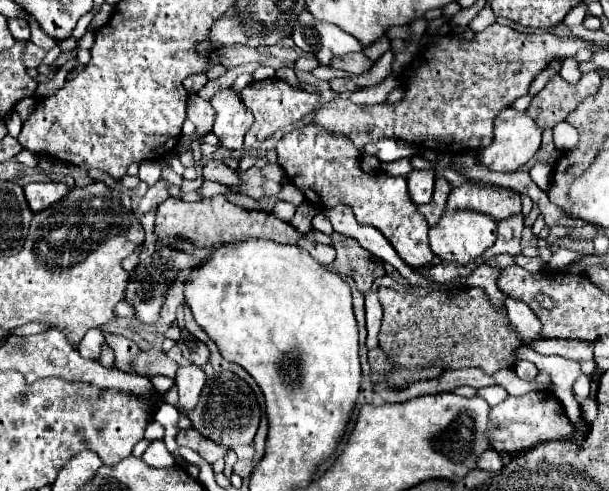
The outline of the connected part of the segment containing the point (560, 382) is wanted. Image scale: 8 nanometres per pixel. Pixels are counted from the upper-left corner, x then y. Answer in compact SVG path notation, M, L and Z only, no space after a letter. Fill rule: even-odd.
M521 345L515 349L515 357L517 359L527 359L531 361L541 373L551 375L551 383L555 385L555 395L559 397L567 417L571 419L571 423L581 423L581 411L579 411L579 403L573 395L573 383L579 375L579 363L577 361L569 361L565 357L559 355L541 355L537 351L533 351L527 345Z

